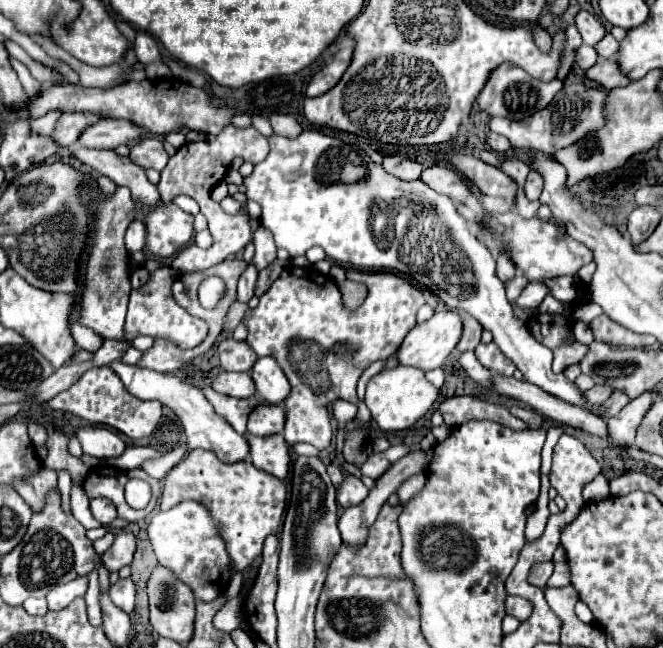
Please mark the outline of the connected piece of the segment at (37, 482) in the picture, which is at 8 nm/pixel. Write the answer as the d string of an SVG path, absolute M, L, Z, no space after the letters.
M41 468L39 474L33 474L31 478L27 478L25 482L17 482L15 490L21 494L21 498L25 502L29 502L29 508L39 514L45 504L47 504L47 494L57 488L57 474L53 474L53 470L49 468Z

